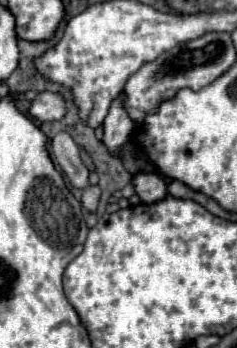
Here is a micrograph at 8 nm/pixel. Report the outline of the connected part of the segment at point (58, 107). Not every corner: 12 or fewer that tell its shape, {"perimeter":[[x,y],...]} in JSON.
{"perimeter":[[40,92],[30,116],[40,122],[64,118],[60,92]]}

